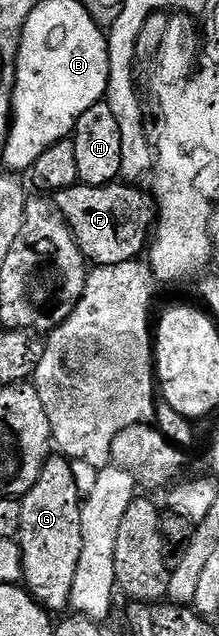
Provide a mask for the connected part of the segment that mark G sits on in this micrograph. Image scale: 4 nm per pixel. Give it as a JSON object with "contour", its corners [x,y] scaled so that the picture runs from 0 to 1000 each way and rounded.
{"contour":[[[224,719],[174,756],[100,781],[100,825],[82,852],[100,888],[128,899],[105,906],[100,917],[146,937],[178,937],[178,929],[201,923],[196,898],[219,903],[219,923],[256,929],[237,942],[196,943],[192,948],[224,964],[292,964],[320,954],[320,932],[338,926],[329,909],[338,901],[356,901],[356,876],[374,876],[370,796],[374,780],[338,759],[324,726],[288,719]]]}

